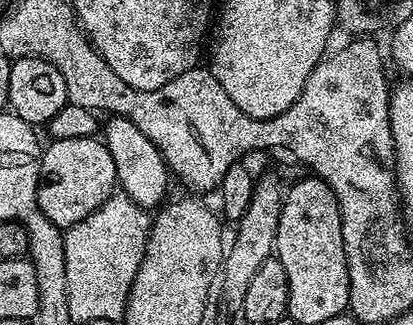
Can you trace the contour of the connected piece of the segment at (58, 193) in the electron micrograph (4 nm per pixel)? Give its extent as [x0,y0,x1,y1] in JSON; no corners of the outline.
[38,136,117,230]

